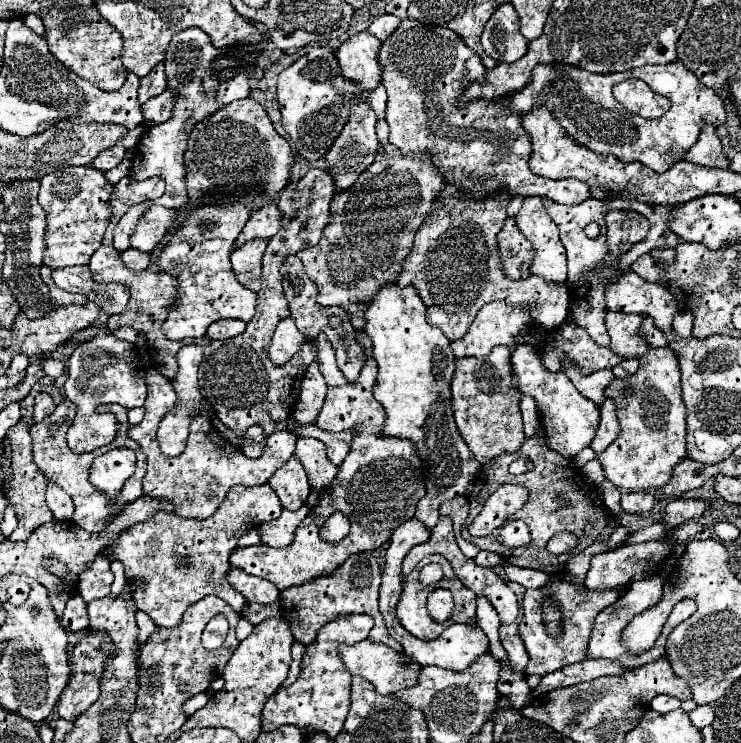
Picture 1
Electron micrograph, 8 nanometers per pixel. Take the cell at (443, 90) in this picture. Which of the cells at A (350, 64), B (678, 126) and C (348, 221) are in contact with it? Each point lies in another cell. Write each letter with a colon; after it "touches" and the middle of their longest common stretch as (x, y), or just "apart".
A: touches (379, 62)
B: touches (509, 110)
C: touches (419, 151)

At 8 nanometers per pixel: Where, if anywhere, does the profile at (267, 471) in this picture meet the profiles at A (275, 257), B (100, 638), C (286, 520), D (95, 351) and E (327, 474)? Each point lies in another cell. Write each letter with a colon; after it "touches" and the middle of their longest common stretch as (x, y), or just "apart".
A: touches (275, 431)
B: apart
C: apart
D: touches (145, 384)
E: touches (294, 446)

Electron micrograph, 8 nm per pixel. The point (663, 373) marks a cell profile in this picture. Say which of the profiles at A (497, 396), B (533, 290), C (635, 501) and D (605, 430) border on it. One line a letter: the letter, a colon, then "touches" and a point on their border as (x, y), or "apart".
A: apart
B: apart
C: touches (635, 491)
D: touches (618, 426)

